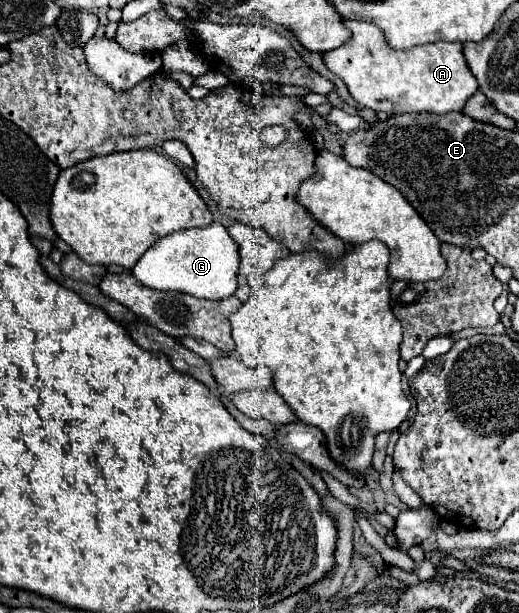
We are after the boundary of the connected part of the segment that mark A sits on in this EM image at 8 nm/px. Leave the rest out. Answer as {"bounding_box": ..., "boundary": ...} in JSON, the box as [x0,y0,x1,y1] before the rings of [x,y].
{"bounding_box":[323,20,479,114],"boundary":[[[345,20],[345,26],[353,32],[351,40],[327,52],[323,60],[327,68],[347,84],[353,100],[363,108],[387,114],[461,112],[469,96],[479,88],[467,66],[461,42],[435,42],[397,52],[385,44],[385,36],[375,24]]]}

